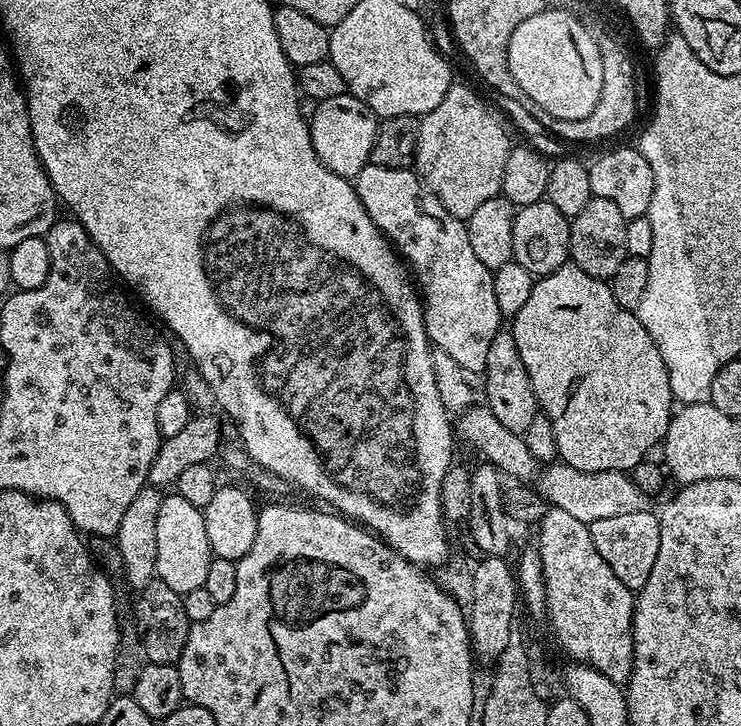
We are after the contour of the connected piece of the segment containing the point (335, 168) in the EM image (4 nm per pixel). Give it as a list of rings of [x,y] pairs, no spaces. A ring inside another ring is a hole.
[[[345,94],[326,98],[315,105],[310,127],[314,150],[323,164],[339,176],[355,178],[372,159],[372,147],[378,127],[377,117],[356,96]]]

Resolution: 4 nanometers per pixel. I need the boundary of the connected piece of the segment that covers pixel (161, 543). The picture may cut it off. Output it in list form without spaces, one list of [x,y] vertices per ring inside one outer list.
[[[175,494],[165,495],[162,506],[158,506],[158,558],[156,559],[155,577],[166,582],[171,590],[181,594],[190,590],[198,590],[204,587],[206,570],[210,567],[212,557],[210,542],[206,538],[206,522],[203,511],[190,506],[190,502],[186,502],[186,498]]]

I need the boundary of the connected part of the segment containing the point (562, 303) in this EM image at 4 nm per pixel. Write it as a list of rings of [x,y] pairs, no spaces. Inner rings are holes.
[[[571,262],[563,264],[558,270],[537,279],[534,290],[530,290],[530,299],[522,305],[516,316],[511,317],[510,331],[514,342],[518,342],[518,354],[522,354],[522,366],[526,366],[526,374],[530,374],[530,386],[536,395],[539,411],[550,418],[554,426],[554,442],[558,442],[558,457],[563,463],[574,466],[574,470],[601,472],[631,473],[632,469],[646,460],[648,451],[663,441],[668,421],[672,419],[674,401],[670,390],[670,378],[666,366],[662,362],[662,354],[658,354],[658,346],[654,346],[654,338],[646,334],[646,326],[637,318],[635,311],[618,306],[611,287],[605,281],[586,274],[578,265]]]

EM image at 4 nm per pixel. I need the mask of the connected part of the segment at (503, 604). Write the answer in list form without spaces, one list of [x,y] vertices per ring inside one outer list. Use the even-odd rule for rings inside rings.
[[[484,556],[475,561],[473,567],[474,594],[466,621],[473,653],[488,662],[495,661],[502,654],[514,630],[512,615],[516,612],[516,604],[518,608],[518,581],[513,565],[508,562],[503,556]]]

